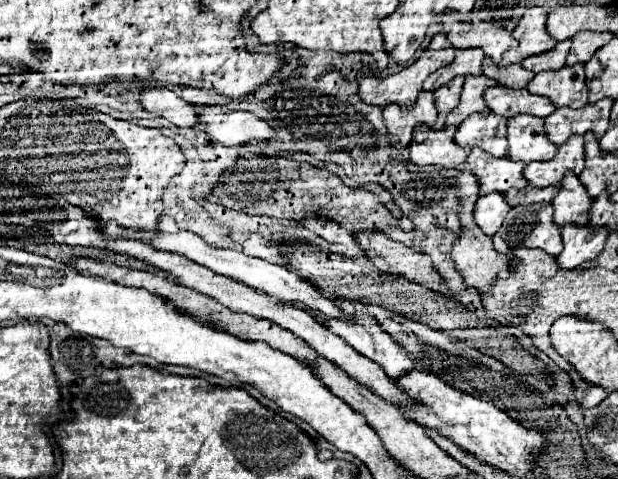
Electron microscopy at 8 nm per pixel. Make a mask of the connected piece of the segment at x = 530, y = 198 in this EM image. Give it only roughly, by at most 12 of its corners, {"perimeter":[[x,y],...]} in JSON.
{"perimeter":[[527,185],[511,189],[507,201],[531,205],[551,201],[559,193],[559,185],[551,187]]}

